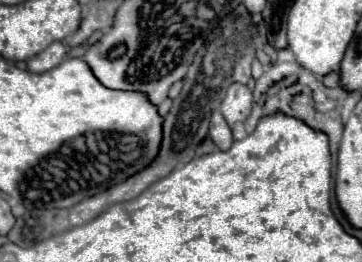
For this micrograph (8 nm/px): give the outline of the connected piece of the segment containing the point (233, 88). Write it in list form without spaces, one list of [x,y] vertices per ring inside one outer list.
[[[234,83],[228,87],[228,93],[220,105],[220,111],[224,113],[224,119],[230,127],[234,127],[238,121],[246,121],[252,107],[252,93],[246,85]]]

